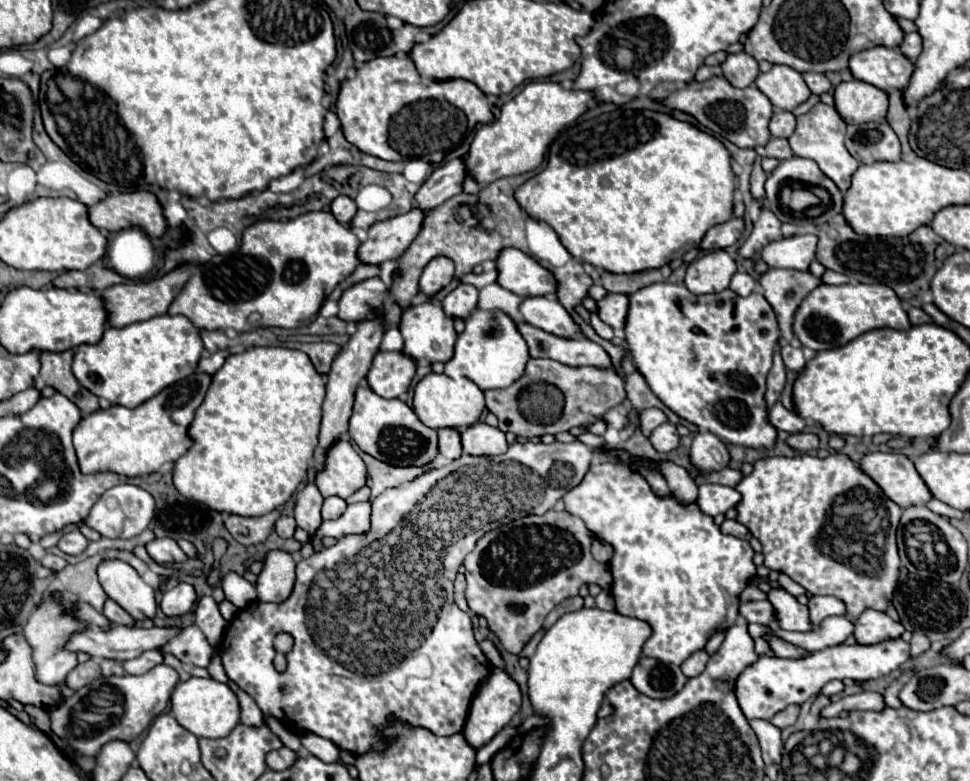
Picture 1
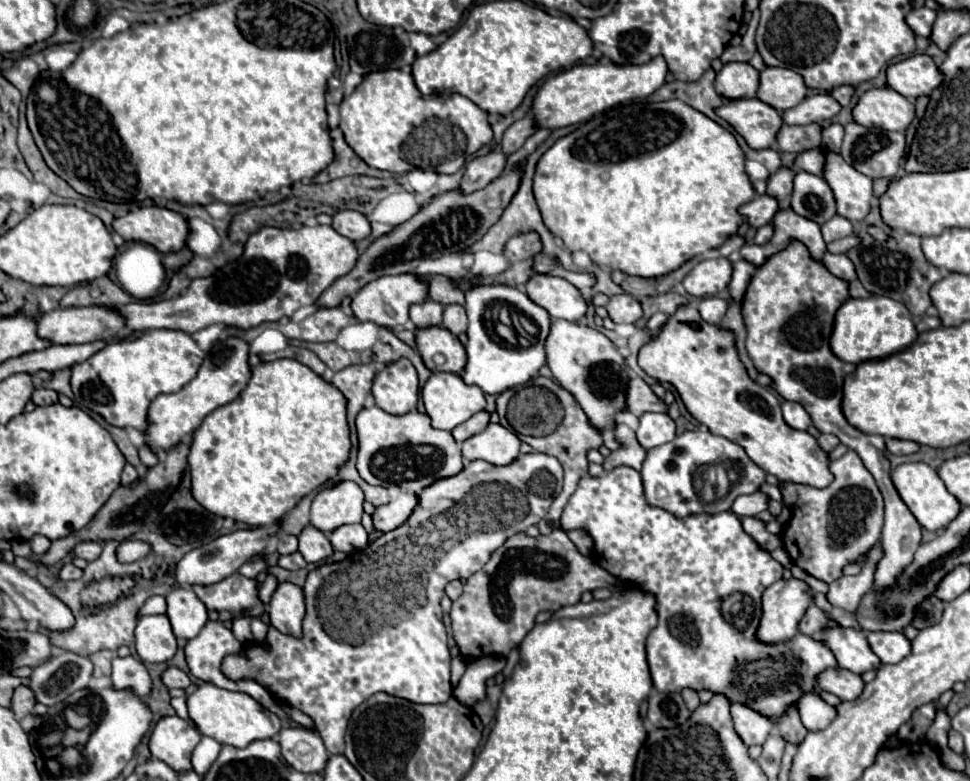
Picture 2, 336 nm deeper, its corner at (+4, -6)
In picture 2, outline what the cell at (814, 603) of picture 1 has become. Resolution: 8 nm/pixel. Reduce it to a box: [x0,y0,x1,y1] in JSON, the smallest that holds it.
[827,543,881,613]

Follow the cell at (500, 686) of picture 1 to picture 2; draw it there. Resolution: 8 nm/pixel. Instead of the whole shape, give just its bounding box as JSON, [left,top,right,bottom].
[453,657,505,707]

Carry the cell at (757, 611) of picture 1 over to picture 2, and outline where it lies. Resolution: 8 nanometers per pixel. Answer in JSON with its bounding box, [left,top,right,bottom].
[799,605,835,639]

